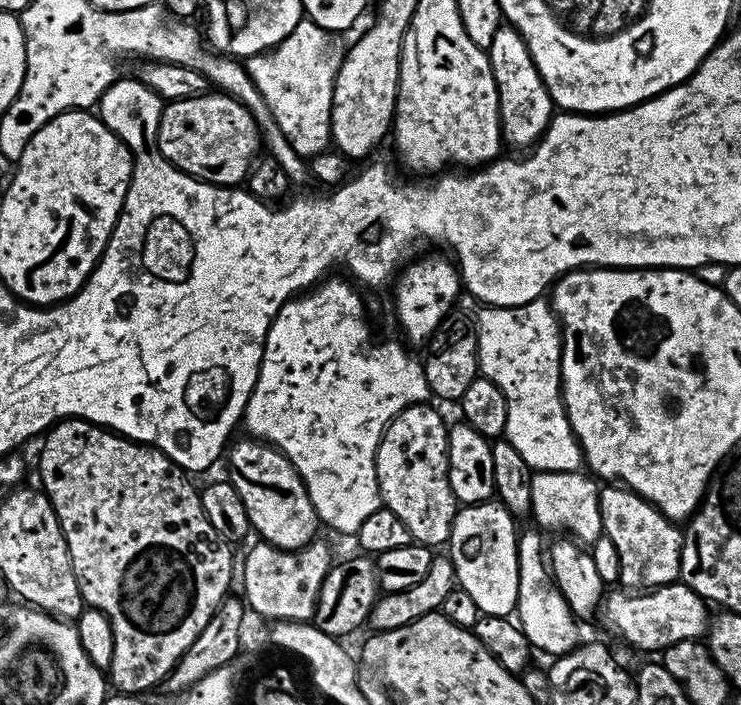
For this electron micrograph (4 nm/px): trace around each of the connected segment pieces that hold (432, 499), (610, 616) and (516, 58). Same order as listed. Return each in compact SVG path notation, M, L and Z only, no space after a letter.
M431 403L412 404L406 410L402 410L388 424L390 440L392 436L392 488L396 492L404 492L408 499L408 508L420 515L420 521L414 524L414 536L419 543L425 546L437 546L449 539L450 521L458 511L458 501L452 495L452 487L448 485L448 477L444 475L448 471L448 429L449 425L431 408Z
M682 583L664 584L661 588L641 591L633 594L628 590L620 592L609 591L602 601L602 616L604 612L604 624L620 640L633 644L640 652L663 653L664 649L674 646L683 640L694 640L703 637L710 627L709 605L690 586Z
M501 23L486 51L494 74L494 86L498 86L501 137L543 136L552 121L554 105L542 74L538 74L538 66L534 66L534 58L530 58L530 50L522 34L518 34L511 24Z

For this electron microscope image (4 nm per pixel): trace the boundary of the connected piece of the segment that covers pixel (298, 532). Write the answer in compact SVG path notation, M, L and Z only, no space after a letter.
M256 438L247 439L227 449L226 461L232 467L231 482L238 490L238 498L242 498L242 506L246 506L253 529L260 531L261 541L276 548L305 548L317 539L318 521L303 478L279 448Z

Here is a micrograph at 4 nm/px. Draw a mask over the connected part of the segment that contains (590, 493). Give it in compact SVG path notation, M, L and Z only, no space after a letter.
M583 471L536 472L531 477L531 515L544 528L561 528L561 533L571 534L577 541L591 542L602 535L602 514L600 513L600 488L595 479L587 480Z

